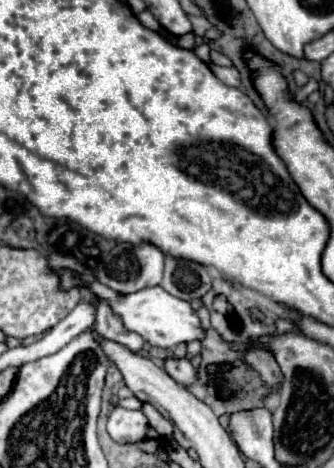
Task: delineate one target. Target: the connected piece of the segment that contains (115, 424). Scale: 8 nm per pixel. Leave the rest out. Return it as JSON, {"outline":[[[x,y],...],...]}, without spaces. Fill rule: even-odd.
{"outline":[[[116,406],[108,418],[108,434],[119,443],[137,443],[145,438],[148,420],[141,410]]]}

